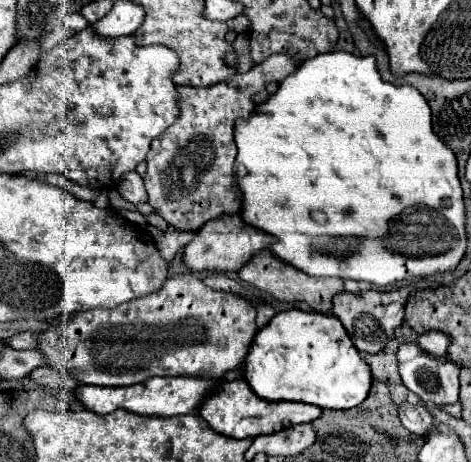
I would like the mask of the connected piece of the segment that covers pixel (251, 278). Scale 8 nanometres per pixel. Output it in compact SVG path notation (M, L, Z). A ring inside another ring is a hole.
M262 250L250 264L246 264L238 276L252 286L256 286L262 292L268 292L280 302L306 302L314 312L320 314L330 314L332 312L332 298L344 290L344 282L340 278L314 278L298 268L282 262L278 256L274 256L272 250Z

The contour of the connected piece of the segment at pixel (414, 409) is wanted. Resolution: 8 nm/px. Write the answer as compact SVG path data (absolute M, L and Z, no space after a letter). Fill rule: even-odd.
M402 402L398 406L398 416L402 420L402 426L408 428L416 436L426 436L426 432L430 432L430 428L434 428L430 412L422 410L418 406L412 406L410 402Z

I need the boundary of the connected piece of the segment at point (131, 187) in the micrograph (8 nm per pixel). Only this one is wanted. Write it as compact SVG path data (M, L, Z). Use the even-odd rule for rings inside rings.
M130 172L130 176L122 178L122 184L118 186L118 190L132 204L146 204L148 194L146 194L142 178L136 172Z

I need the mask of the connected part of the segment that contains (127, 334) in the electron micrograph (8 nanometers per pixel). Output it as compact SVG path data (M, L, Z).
M178 274L166 278L164 286L150 296L130 300L118 308L94 308L74 314L68 320L40 332L38 350L44 352L48 366L78 380L80 384L94 386L132 386L154 376L226 376L236 370L258 332L256 306L230 292L210 290L194 274Z

